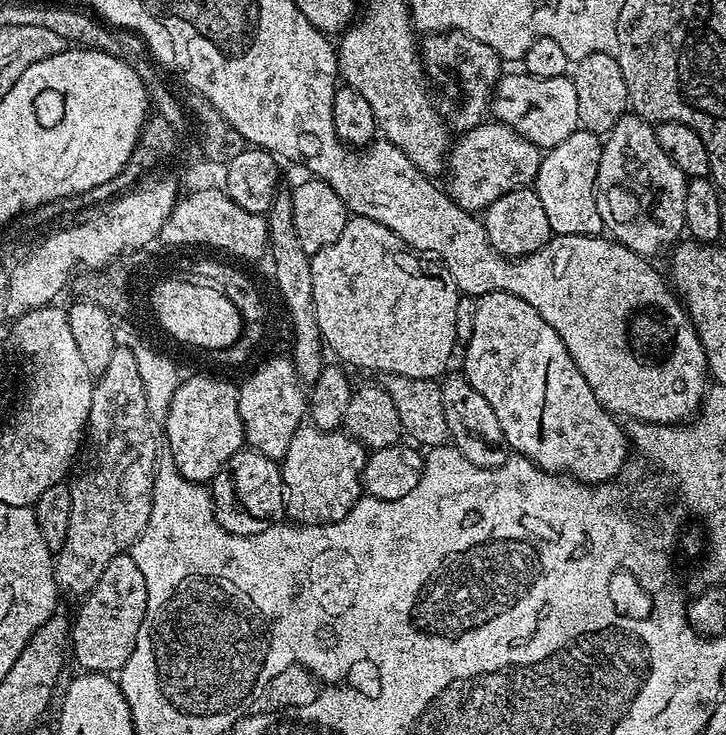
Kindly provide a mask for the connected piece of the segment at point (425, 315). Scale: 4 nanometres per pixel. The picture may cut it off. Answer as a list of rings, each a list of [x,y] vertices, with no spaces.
[[[359,218],[349,219],[348,224],[338,234],[338,242],[318,250],[312,257],[312,285],[314,285],[314,306],[316,307],[316,317],[318,318],[318,330],[323,343],[332,347],[332,352],[337,361],[345,365],[353,364],[356,368],[365,368],[368,372],[380,372],[379,374],[405,375],[406,378],[420,378],[436,380],[445,375],[444,367],[448,364],[448,359],[452,356],[452,351],[458,348],[456,339],[456,315],[458,314],[458,302],[462,293],[456,289],[454,278],[450,278],[450,270],[446,270],[444,265],[435,258],[428,258],[423,264],[421,257],[413,252],[408,245],[402,243],[397,236],[386,226],[382,226],[373,220],[361,220]]]

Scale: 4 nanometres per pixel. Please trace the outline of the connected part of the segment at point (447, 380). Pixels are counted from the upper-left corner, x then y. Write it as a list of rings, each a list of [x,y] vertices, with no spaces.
[[[462,374],[445,375],[440,388],[451,447],[470,458],[470,462],[474,462],[474,466],[479,468],[502,466],[510,452],[505,447],[502,426],[498,426],[498,418],[490,407],[490,402],[486,402],[486,398],[482,398],[482,394],[478,394],[478,390],[474,390],[474,386],[470,386],[470,382]]]

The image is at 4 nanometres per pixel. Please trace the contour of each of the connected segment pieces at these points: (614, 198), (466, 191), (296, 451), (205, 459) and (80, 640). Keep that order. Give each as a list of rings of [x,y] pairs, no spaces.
[[[625,114],[606,133],[602,143],[604,149],[596,179],[596,205],[605,229],[645,258],[652,258],[655,252],[675,245],[685,231],[688,180],[684,172],[666,158],[666,150],[658,146],[655,127],[641,116]]]
[[[485,122],[469,128],[463,133],[465,136],[455,137],[450,151],[446,157],[446,176],[449,176],[446,191],[448,197],[458,206],[462,206],[473,214],[483,213],[502,194],[510,194],[515,188],[527,188],[535,181],[540,165],[542,150],[534,142],[530,142],[522,134],[499,122]]]
[[[301,426],[290,438],[290,446],[286,449],[283,461],[280,464],[280,473],[284,479],[286,493],[286,512],[297,525],[306,524],[333,524],[357,504],[362,495],[360,474],[364,470],[366,449],[355,438],[343,430],[323,432],[311,426]]]
[[[187,376],[175,390],[162,423],[175,466],[187,480],[207,485],[233,454],[245,447],[244,426],[238,414],[238,388],[216,376]]]
[[[131,553],[118,555],[106,566],[81,604],[69,631],[70,652],[79,669],[105,674],[121,671],[133,653],[146,610],[146,580]]]

